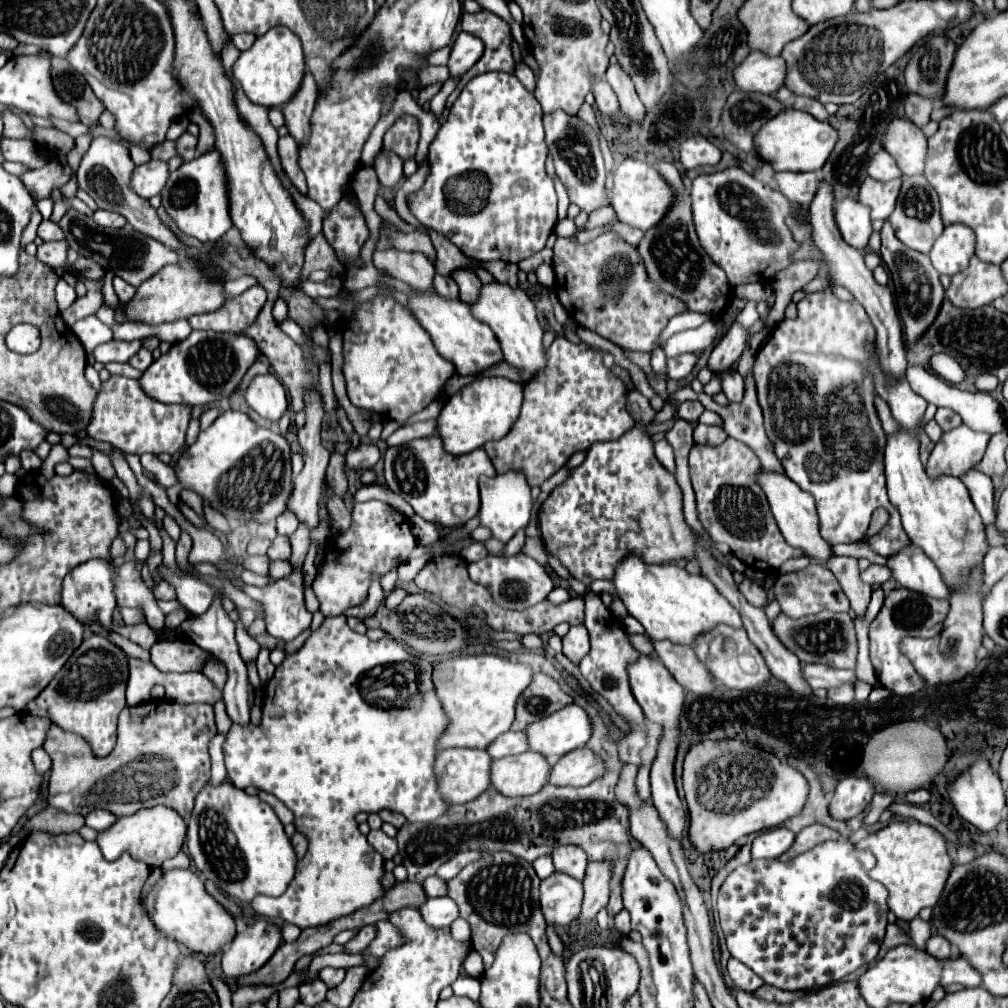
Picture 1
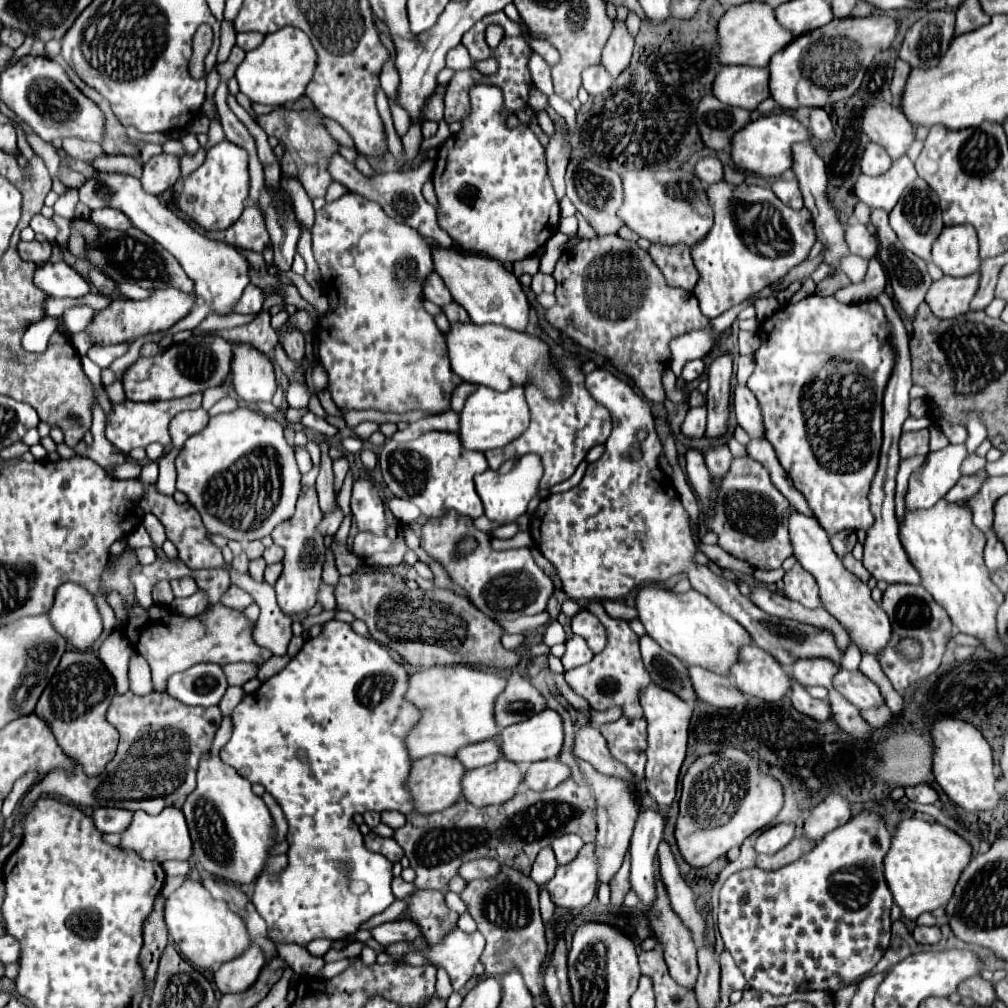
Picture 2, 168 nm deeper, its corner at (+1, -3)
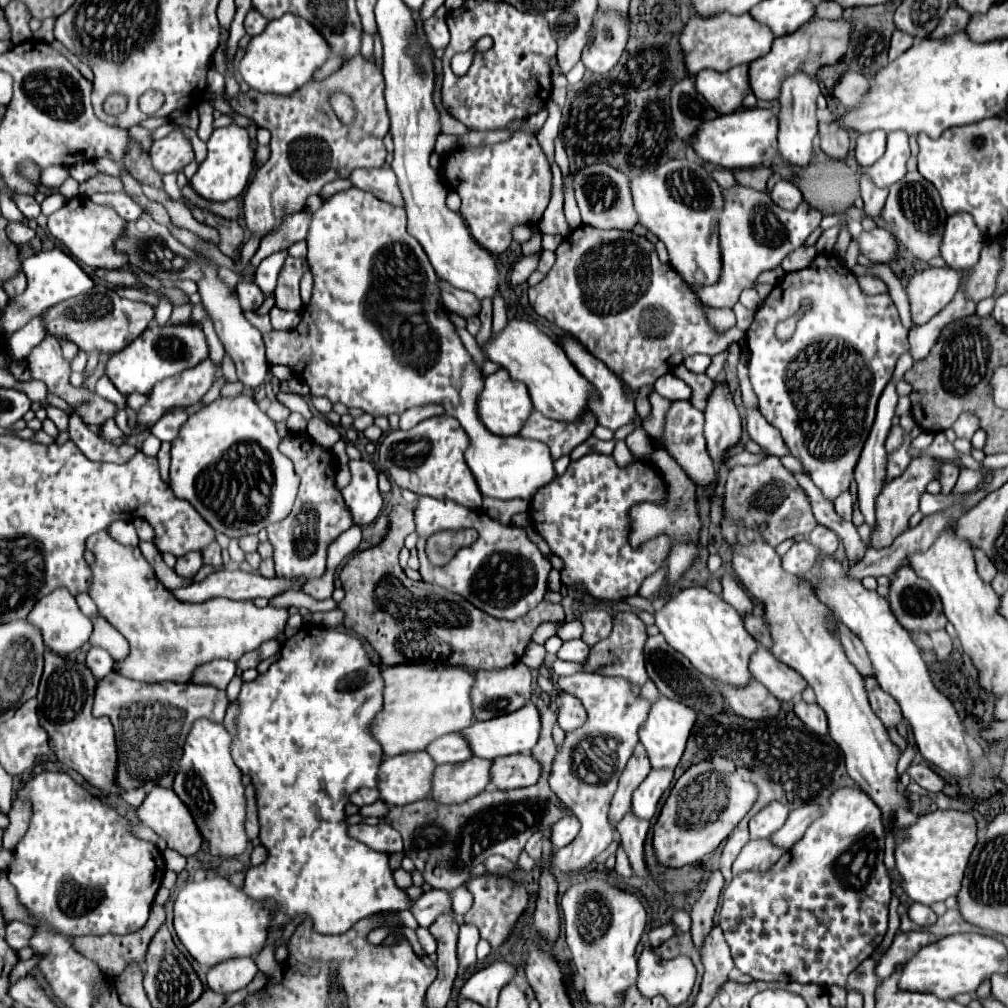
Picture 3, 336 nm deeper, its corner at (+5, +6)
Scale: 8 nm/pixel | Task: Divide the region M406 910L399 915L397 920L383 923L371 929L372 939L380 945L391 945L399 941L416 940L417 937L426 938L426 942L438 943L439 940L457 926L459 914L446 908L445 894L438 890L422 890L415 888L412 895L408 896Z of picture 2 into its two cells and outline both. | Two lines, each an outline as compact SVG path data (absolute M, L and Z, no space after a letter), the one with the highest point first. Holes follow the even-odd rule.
M415 888L405 901L406 910L397 920L411 920L426 942L438 943L457 926L459 914L446 908L445 894L441 891Z
M393 920L371 929L372 939L380 945L391 945L399 941L416 940L420 937L419 927L411 920Z

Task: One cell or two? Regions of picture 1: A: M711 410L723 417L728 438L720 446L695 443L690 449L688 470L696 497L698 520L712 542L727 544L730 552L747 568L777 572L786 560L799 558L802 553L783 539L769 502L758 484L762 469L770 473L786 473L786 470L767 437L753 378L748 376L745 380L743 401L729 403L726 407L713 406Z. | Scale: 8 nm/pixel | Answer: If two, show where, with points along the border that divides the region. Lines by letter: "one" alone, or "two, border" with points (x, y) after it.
A: two, border (728, 437), (734, 437), (742, 441), (755, 454), (762, 468)

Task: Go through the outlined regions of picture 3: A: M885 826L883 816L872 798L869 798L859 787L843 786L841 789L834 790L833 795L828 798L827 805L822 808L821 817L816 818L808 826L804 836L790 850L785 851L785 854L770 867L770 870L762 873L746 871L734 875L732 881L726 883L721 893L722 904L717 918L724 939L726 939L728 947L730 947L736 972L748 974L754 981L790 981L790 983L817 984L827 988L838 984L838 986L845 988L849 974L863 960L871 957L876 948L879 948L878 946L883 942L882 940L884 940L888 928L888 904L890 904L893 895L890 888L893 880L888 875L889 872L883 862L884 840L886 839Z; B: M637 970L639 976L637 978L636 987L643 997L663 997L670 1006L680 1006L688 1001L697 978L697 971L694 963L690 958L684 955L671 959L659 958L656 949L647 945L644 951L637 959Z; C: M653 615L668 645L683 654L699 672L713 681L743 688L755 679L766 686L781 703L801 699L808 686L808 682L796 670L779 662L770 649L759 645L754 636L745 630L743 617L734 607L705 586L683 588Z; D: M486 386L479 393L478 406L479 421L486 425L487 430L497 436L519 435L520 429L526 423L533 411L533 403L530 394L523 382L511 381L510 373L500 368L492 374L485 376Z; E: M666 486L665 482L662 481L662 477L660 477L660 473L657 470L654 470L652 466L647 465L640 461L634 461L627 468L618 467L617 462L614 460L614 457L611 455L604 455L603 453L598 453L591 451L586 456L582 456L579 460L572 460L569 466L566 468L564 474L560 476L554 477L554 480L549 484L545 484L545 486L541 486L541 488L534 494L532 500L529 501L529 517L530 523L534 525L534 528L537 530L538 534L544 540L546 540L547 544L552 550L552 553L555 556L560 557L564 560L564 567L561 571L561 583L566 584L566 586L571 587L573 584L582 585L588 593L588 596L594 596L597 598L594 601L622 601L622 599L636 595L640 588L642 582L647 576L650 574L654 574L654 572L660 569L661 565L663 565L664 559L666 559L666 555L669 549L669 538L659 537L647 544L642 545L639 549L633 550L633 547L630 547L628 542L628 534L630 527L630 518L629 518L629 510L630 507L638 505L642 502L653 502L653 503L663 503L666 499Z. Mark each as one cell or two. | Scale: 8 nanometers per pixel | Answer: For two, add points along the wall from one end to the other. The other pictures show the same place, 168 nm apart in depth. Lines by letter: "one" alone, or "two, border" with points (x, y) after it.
A: one
B: one
C: two, border (759, 645), (750, 656), (748, 663), (748, 669), (753, 678)
D: one
E: one

